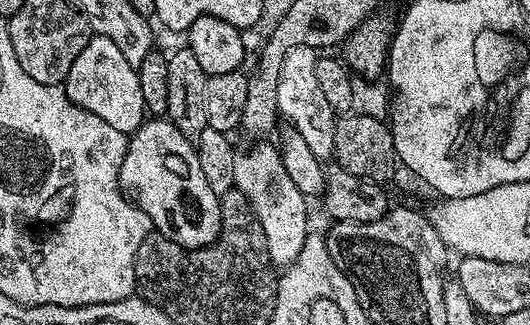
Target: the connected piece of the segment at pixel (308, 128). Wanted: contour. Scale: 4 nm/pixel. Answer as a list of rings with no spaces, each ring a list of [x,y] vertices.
[[[293,46],[281,65],[275,97],[278,115],[303,136],[307,148],[311,148],[317,158],[328,160],[337,152],[335,128],[338,115],[334,114],[331,104],[327,104],[323,92],[319,92],[319,75],[315,72],[318,57],[318,51],[312,46]]]

